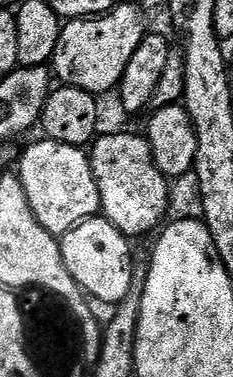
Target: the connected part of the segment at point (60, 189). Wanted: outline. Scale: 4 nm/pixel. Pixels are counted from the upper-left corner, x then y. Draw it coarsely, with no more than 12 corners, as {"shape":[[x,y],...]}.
{"shape":[[41,138],[23,190],[60,238],[101,212],[85,148]]}

